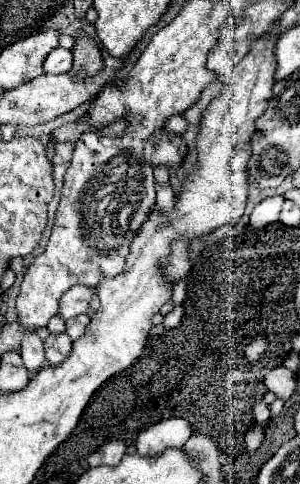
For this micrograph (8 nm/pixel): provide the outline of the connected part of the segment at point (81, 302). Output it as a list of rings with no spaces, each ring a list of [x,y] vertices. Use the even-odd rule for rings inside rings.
[[[88,285],[72,287],[70,291],[66,291],[62,295],[58,315],[64,317],[64,319],[72,319],[72,317],[76,317],[80,313],[86,313],[88,311],[88,303],[94,297],[94,293],[96,293],[96,289],[92,289]]]

